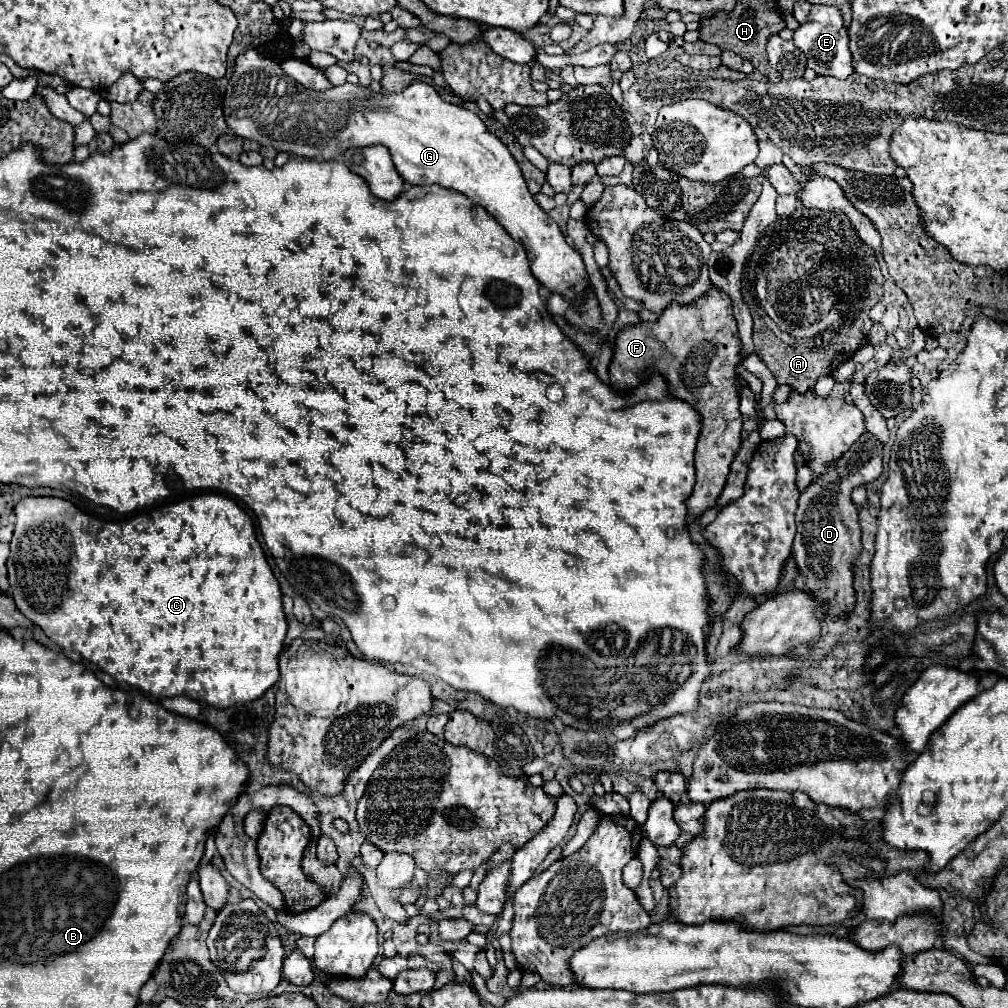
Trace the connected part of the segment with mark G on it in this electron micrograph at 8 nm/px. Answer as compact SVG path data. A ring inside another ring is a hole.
M246 50L236 58L236 70L226 88L224 118L228 128L240 138L254 140L262 146L274 146L278 152L290 152L296 156L316 160L332 160L352 146L382 144L390 150L398 174L404 176L408 184L412 186L440 184L444 188L458 190L464 196L468 196L474 204L484 206L502 224L502 228L528 250L526 254L530 260L532 274L542 286L566 298L582 294L582 290L588 286L582 256L572 246L566 244L558 224L538 206L510 150L494 134L486 130L484 122L474 112L442 100L442 96L426 82L414 80L400 94L388 96L374 94L362 86L354 86L348 82L318 94L300 88L300 84L296 84L296 80L292 80L288 74L284 74L280 64L274 62L272 58L266 58L256 50Z

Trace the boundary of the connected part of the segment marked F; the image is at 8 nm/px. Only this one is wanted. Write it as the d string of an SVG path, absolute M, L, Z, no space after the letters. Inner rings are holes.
M716 286L690 304L672 302L656 322L624 326L616 336L610 362L612 388L624 392L640 384L650 372L660 372L670 382L670 392L690 402L704 418L696 446L696 488L688 498L690 518L716 504L740 448L742 414L738 412L740 382L736 368L742 360L742 340L732 312L732 298Z

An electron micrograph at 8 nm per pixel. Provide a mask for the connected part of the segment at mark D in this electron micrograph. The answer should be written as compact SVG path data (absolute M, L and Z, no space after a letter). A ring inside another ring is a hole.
M864 432L850 450L846 450L840 460L836 460L834 464L830 464L826 468L824 474L820 474L818 478L814 478L808 488L802 492L800 500L798 500L798 510L796 510L796 538L794 538L794 546L792 546L792 554L794 560L806 580L806 590L810 590L818 600L828 602L830 610L828 610L828 618L832 614L844 614L850 612L854 608L854 588L852 588L852 580L854 580L854 562L856 558L860 558L862 552L862 528L860 528L860 520L858 520L858 510L854 508L854 502L850 498L852 490L856 486L866 486L868 482L876 480L882 474L882 442L876 440L870 432Z

